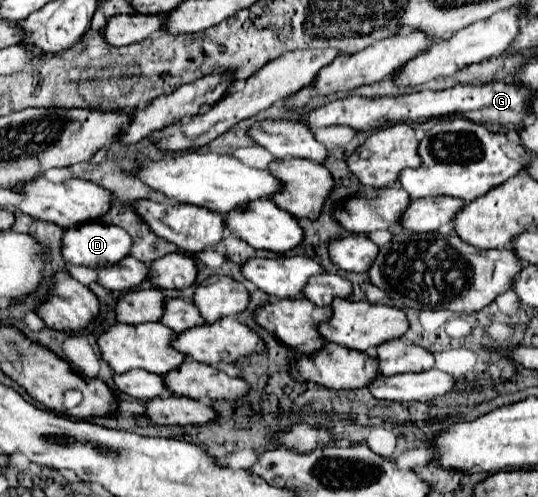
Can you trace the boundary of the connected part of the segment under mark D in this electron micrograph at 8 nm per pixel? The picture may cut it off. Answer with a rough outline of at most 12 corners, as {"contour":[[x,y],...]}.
{"contour":[[95,221],[63,235],[71,265],[113,267],[129,255],[131,235]]}

